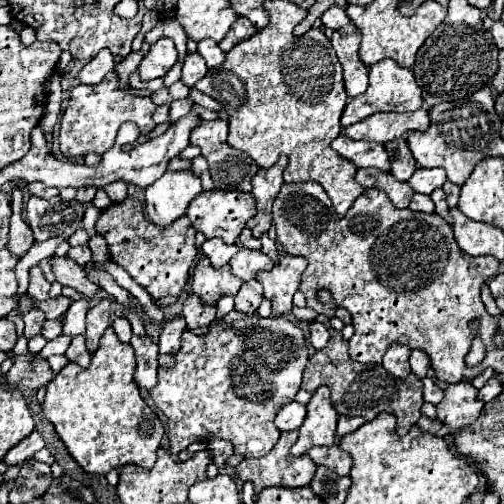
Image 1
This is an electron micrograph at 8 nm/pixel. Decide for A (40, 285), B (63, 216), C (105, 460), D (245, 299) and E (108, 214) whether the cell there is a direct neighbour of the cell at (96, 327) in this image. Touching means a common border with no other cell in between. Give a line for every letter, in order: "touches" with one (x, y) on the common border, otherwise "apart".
A: apart
B: apart
C: touches (100, 339)
D: apart
E: apart

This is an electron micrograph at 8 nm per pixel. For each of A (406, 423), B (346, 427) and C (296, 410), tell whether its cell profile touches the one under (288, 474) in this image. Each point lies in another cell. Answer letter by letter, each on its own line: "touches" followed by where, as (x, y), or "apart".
A: apart
B: apart
C: touches (289, 430)

